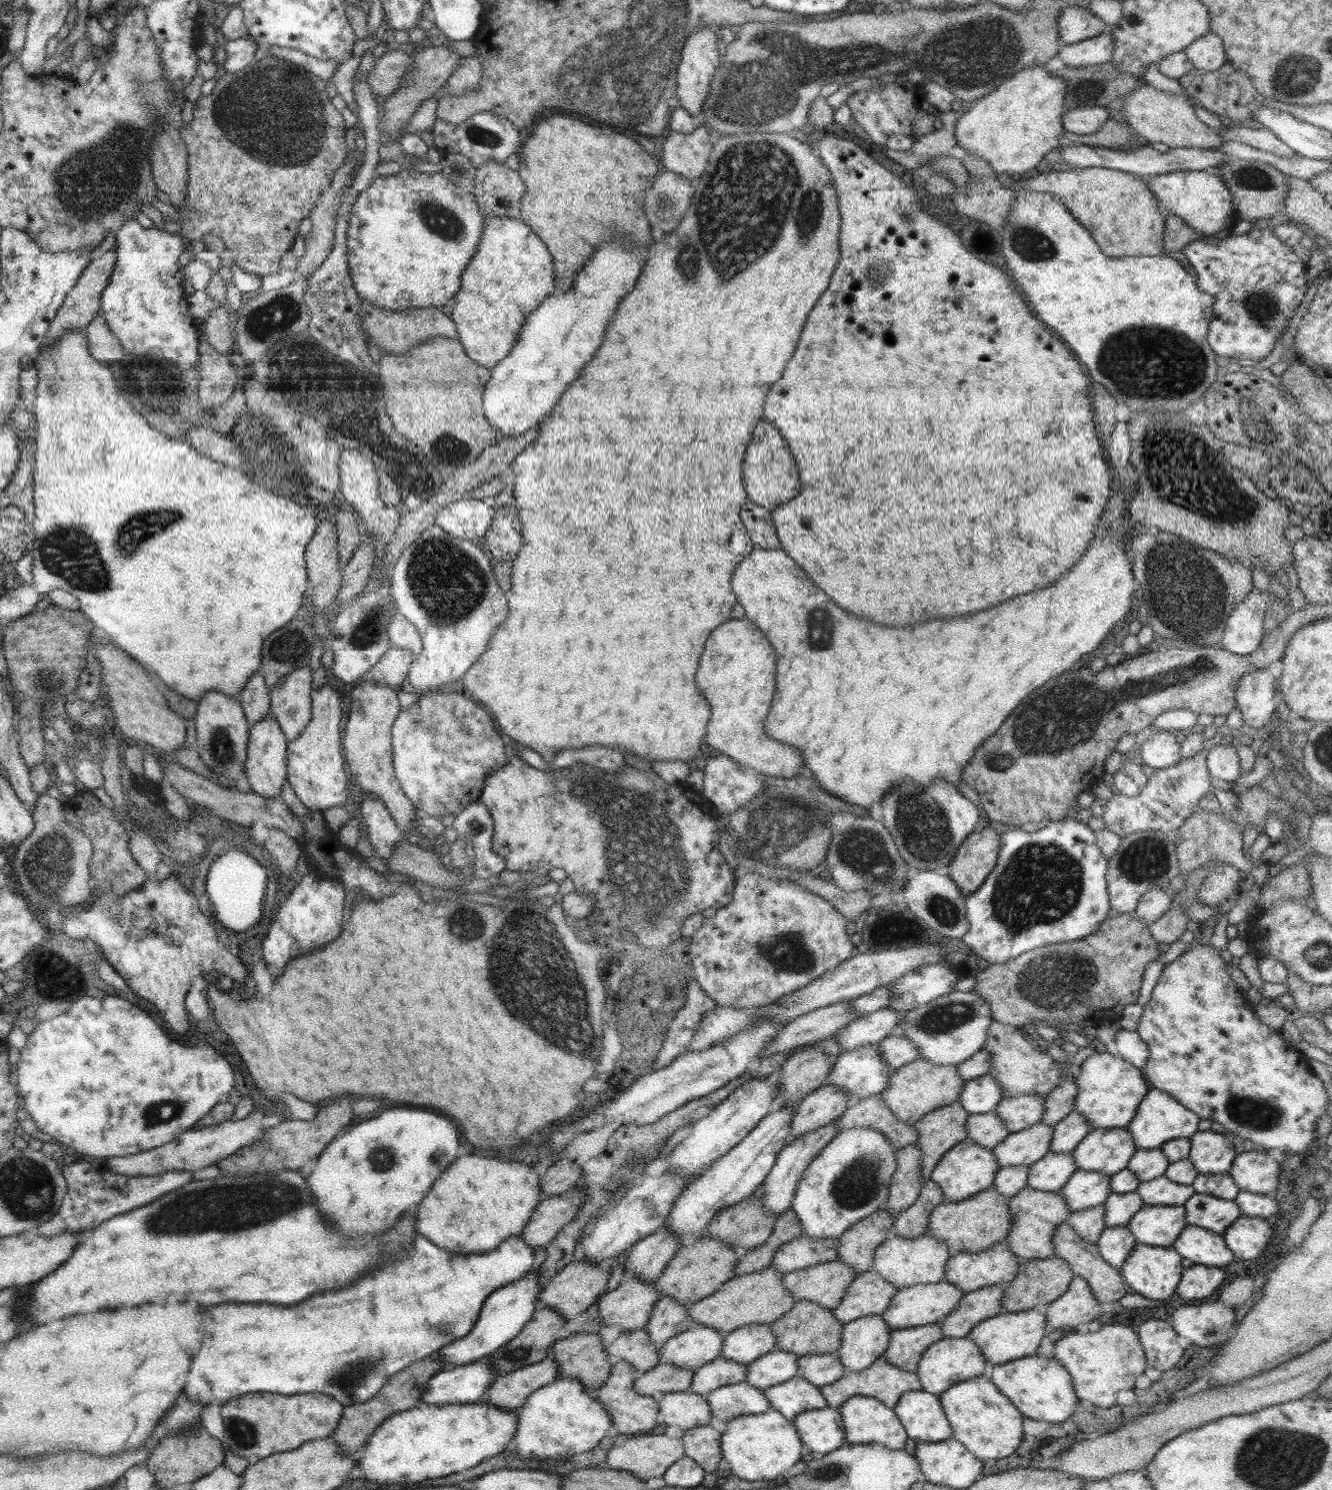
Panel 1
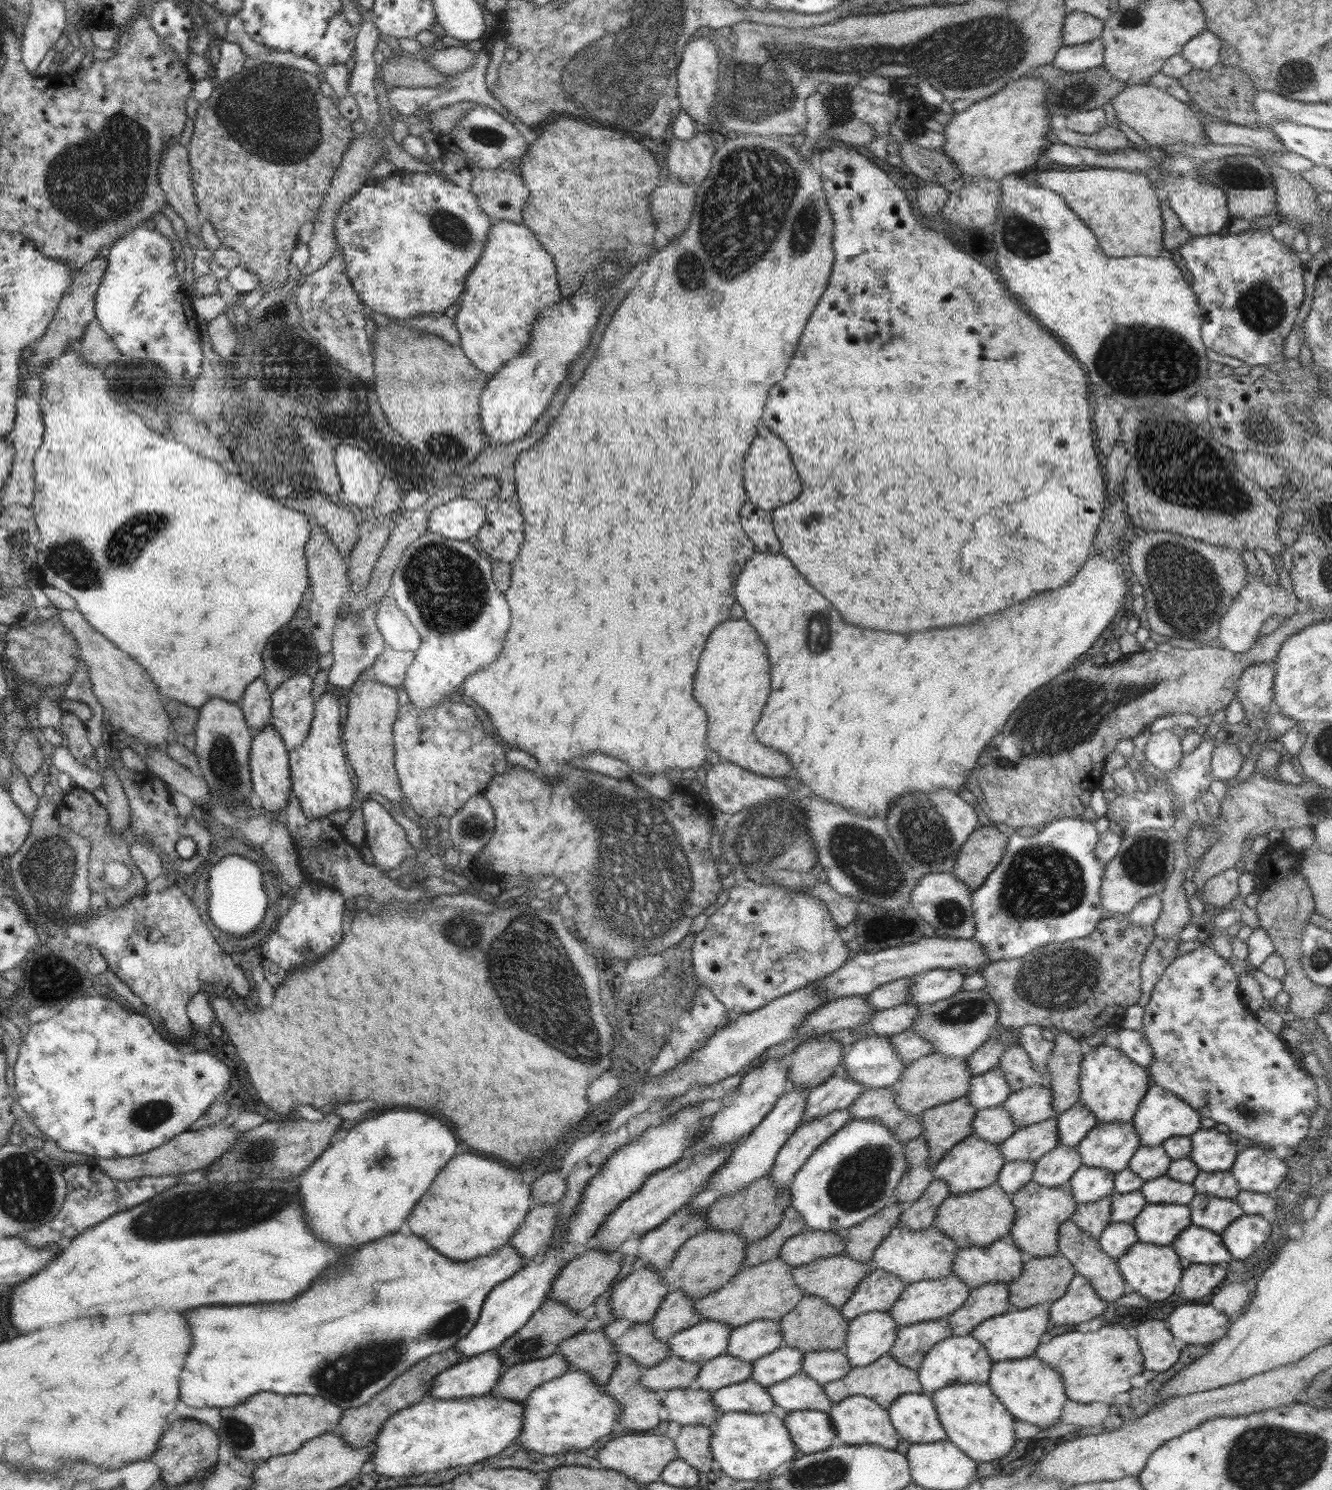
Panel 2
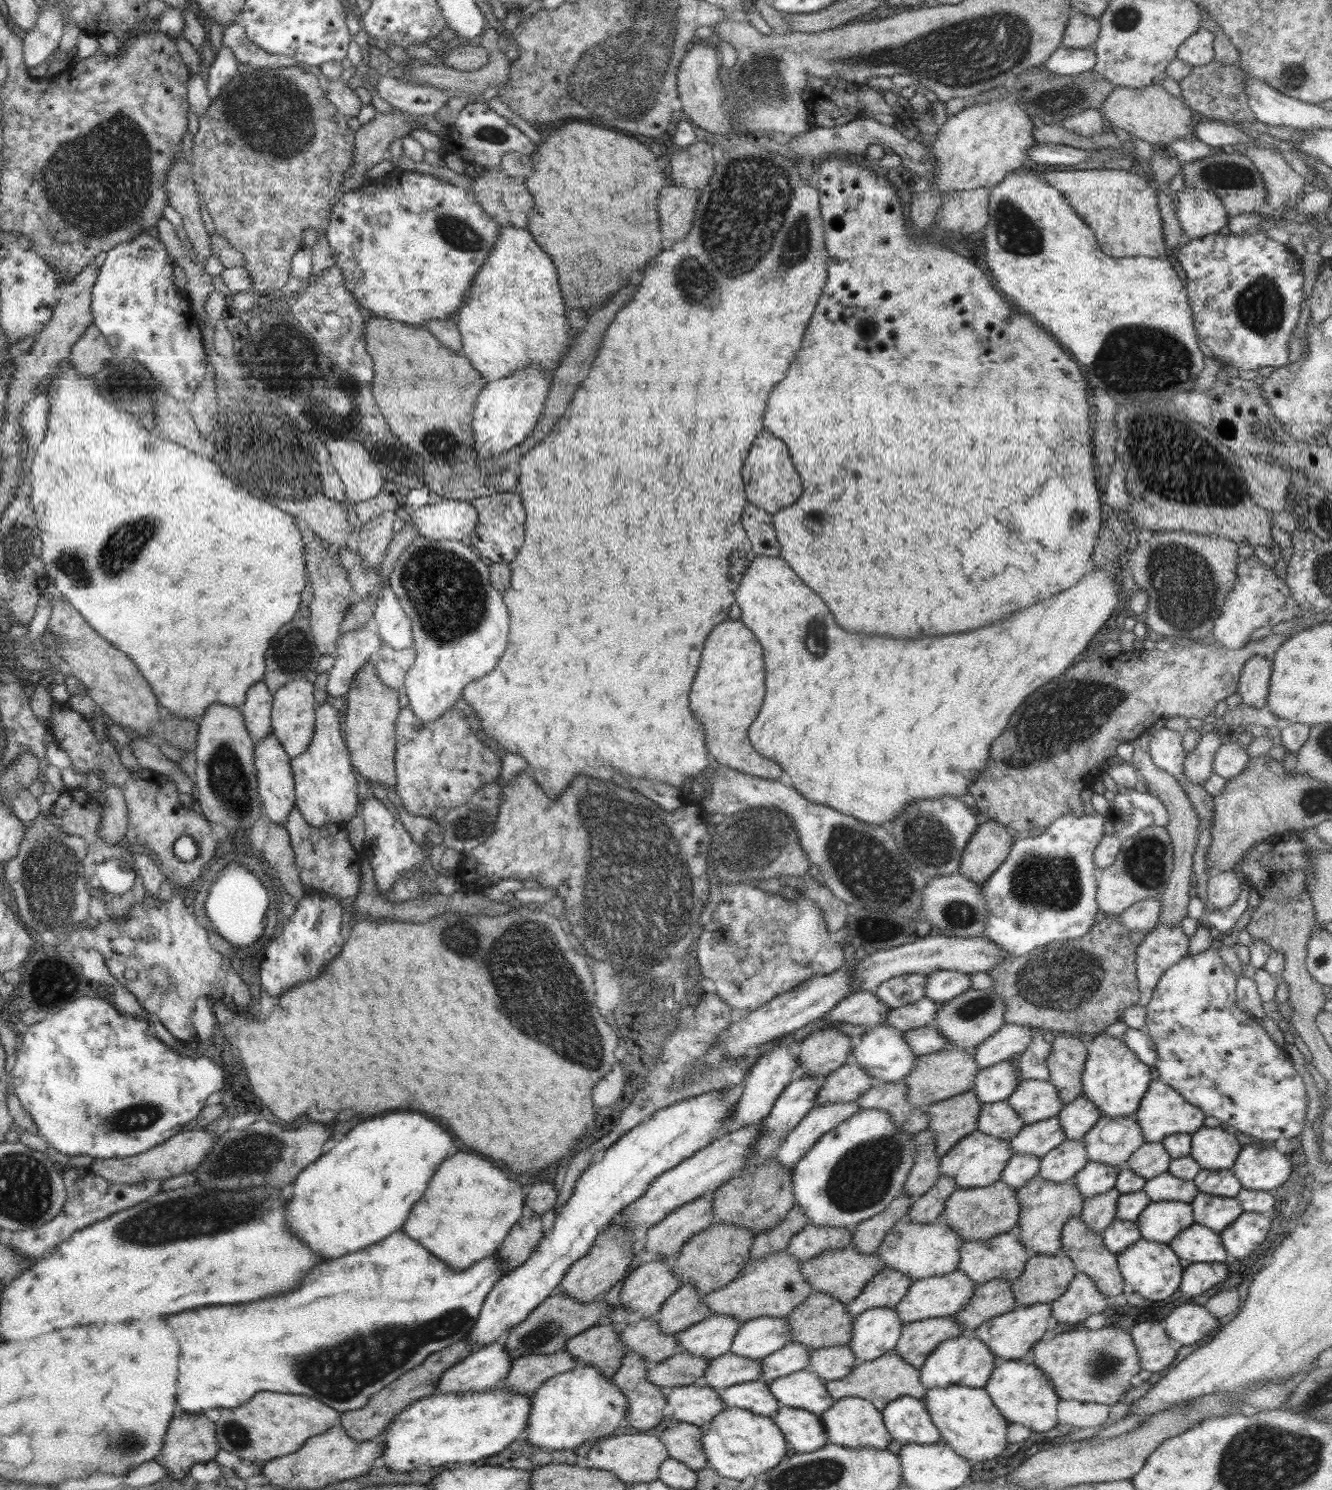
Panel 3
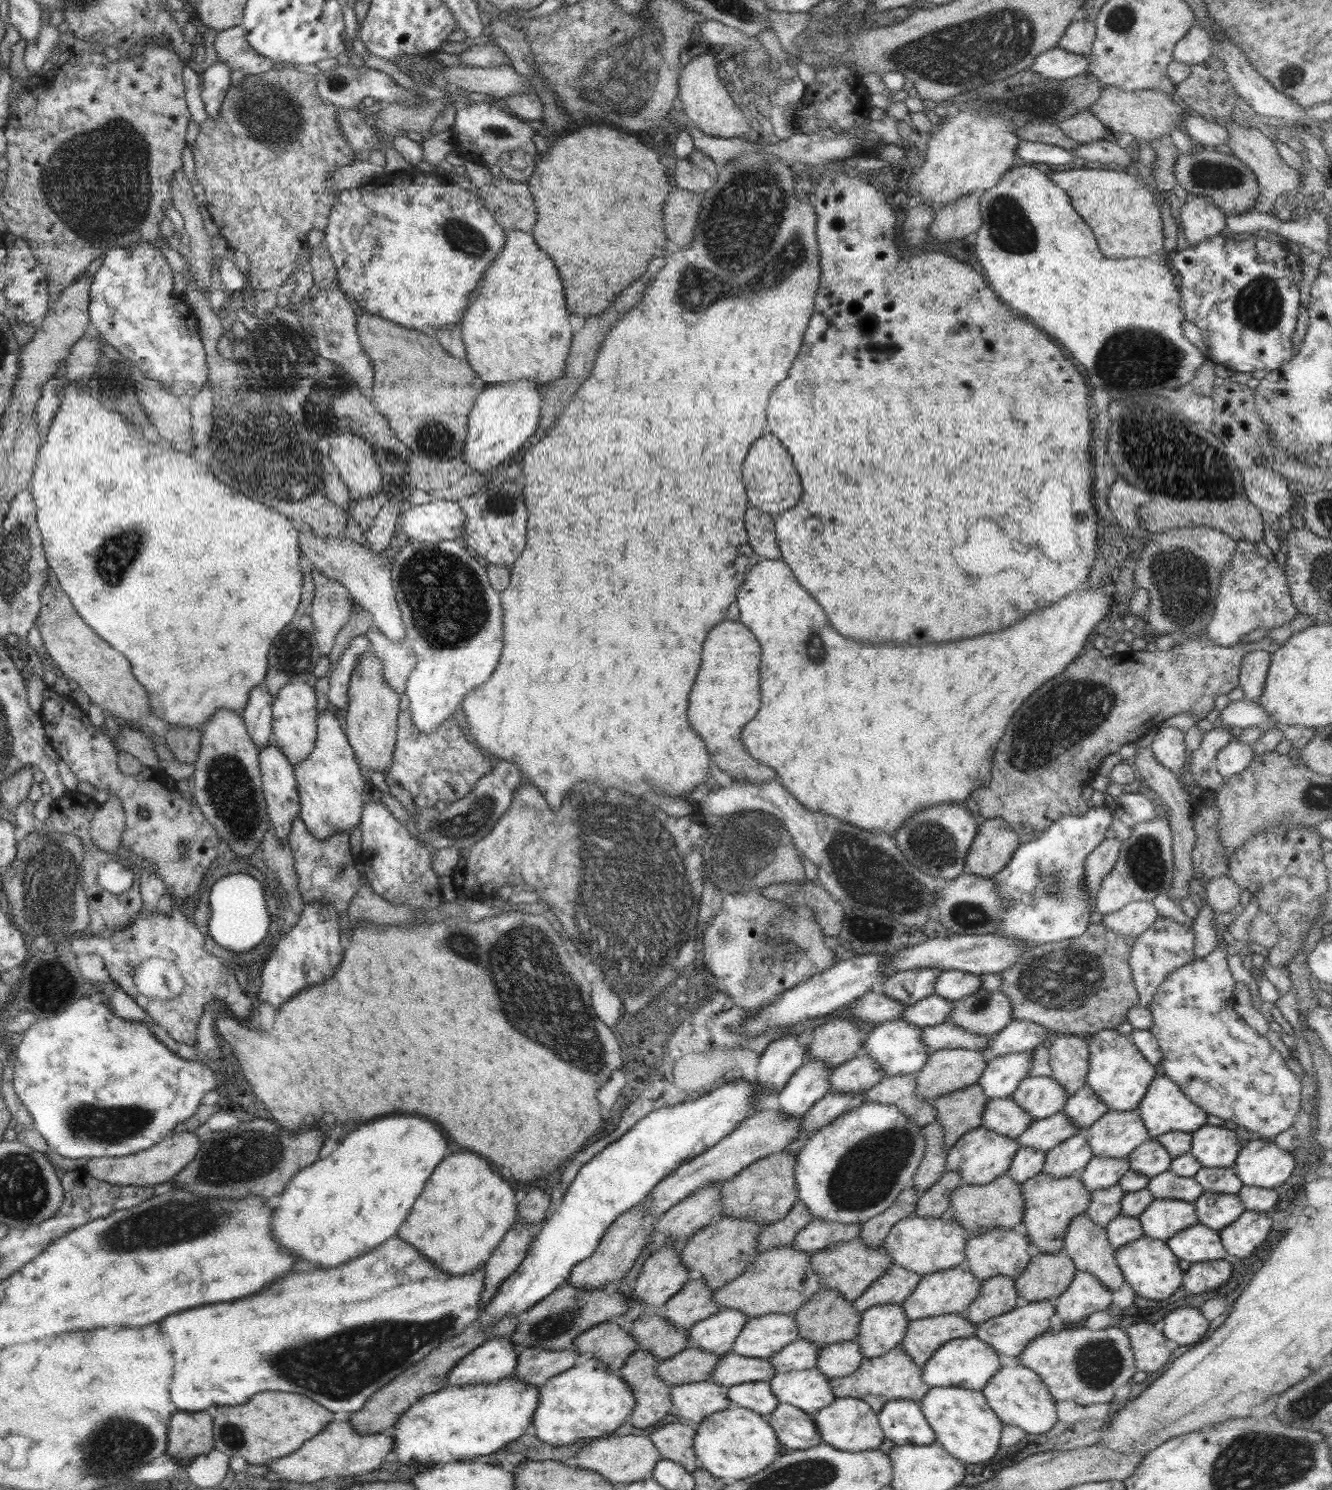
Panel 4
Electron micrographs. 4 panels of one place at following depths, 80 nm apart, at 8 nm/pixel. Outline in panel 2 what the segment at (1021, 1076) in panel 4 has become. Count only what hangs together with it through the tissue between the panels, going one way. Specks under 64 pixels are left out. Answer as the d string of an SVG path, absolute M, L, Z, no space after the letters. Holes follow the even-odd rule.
M995 1067L984 1074L973 1076L967 1097L970 1104L980 1110L1002 1105L1011 1093L1008 1081Z

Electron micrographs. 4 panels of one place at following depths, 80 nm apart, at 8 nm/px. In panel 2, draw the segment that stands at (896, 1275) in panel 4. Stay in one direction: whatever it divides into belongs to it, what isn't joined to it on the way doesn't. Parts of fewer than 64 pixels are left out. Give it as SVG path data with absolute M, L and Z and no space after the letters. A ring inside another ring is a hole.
M873 1267L872 1271L839 1309L841 1315L851 1321L865 1312L889 1312L904 1290L903 1280L884 1269Z

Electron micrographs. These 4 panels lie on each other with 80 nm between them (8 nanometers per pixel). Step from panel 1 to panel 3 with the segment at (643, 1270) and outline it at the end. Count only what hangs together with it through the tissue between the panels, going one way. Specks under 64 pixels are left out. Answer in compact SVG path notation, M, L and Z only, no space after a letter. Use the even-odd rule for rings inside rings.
M704 1195L672 1210L658 1224L648 1226L646 1251L671 1262L689 1238L713 1225L716 1218L712 1205L711 1195Z

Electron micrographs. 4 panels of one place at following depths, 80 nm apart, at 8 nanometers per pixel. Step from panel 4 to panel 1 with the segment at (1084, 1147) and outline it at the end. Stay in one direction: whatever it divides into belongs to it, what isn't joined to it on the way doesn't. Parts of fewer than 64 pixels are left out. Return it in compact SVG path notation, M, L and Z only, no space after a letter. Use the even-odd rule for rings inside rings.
M1049 1150L1029 1167L1027 1185L1036 1190L1060 1192L1077 1169L1071 1153Z

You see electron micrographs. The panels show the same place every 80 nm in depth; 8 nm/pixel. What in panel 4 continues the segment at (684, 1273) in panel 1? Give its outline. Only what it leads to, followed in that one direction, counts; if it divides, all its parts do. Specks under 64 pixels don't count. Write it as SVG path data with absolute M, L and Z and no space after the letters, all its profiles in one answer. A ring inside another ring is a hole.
M721 1215L709 1225L696 1231L679 1248L682 1264L689 1270L690 1277L704 1278L709 1289L716 1291L740 1276L753 1263L757 1255L757 1238L760 1226L751 1220Z

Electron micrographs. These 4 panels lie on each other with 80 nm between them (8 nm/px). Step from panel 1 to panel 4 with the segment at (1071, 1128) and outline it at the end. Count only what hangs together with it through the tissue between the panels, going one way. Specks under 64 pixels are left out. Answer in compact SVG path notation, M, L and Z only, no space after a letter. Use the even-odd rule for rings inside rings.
M1086 1084L1073 1092L1064 1107L1065 1115L1078 1130L1090 1128L1096 1120L1109 1111L1109 1108L1098 1099L1096 1093Z

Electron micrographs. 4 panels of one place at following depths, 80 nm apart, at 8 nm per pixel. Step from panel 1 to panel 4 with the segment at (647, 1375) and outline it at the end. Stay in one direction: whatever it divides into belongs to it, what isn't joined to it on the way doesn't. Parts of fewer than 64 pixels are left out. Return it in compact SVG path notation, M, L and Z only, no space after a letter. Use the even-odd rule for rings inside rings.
M688 1346L672 1358L657 1363L657 1375L669 1386L710 1380L722 1356L710 1354L698 1346Z

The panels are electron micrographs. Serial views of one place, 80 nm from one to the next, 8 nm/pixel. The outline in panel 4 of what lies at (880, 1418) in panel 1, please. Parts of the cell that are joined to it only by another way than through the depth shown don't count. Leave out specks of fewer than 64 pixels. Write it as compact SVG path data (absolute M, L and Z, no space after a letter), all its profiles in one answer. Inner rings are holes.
M835 1398L834 1402L826 1408L811 1414L812 1421L818 1428L822 1442L841 1451L863 1451L866 1449L878 1449L882 1441L886 1439L878 1415L867 1401L858 1398Z

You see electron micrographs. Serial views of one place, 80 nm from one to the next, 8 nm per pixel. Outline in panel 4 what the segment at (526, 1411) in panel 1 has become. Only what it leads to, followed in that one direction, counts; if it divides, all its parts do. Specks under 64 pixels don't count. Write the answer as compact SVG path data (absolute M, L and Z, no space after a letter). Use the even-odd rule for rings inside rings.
M588 1354L580 1356L577 1363L567 1371L561 1372L546 1381L539 1390L538 1407L532 1417L531 1433L540 1442L550 1446L570 1446L578 1440L591 1441L615 1434L626 1418L632 1415L636 1401L631 1388L622 1380L618 1372L612 1372L600 1360Z

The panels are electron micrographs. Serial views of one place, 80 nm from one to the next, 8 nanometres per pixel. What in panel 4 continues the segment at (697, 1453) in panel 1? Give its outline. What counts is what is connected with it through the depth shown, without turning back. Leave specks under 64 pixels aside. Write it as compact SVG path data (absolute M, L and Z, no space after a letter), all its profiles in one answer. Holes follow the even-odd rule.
M674 1422L660 1427L648 1438L660 1451L662 1459L677 1462L691 1474L701 1468L701 1462L693 1452L694 1436L696 1436L696 1430L680 1422Z

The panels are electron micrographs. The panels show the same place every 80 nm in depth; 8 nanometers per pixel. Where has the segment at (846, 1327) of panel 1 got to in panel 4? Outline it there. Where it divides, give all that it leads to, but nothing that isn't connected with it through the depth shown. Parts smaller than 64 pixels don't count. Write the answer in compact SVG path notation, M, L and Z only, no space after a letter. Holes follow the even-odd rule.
M877 1304L861 1313L856 1342L866 1358L882 1356L903 1341L910 1322L899 1304Z

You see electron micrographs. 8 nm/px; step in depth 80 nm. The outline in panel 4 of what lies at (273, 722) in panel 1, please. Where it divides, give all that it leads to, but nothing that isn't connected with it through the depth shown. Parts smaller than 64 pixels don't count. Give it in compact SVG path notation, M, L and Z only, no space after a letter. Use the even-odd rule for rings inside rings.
M274 742L259 749L259 761L268 818L271 826L275 830L275 837L281 840L281 842L285 842L290 834L293 820L299 816L301 811L294 767Z

